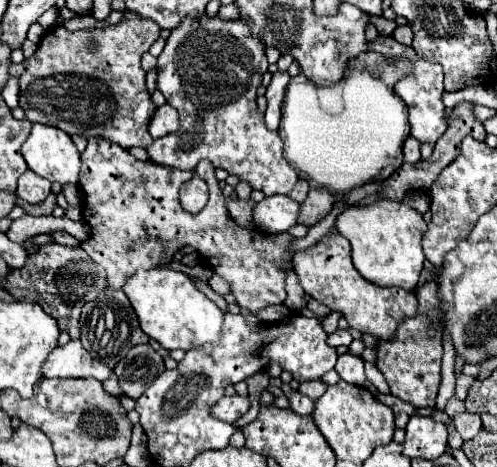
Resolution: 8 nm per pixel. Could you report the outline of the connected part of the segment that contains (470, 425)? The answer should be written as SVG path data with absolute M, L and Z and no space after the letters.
M459 413L453 417L453 425L461 433L461 437L467 441L469 437L475 437L481 431L481 417L471 413Z

